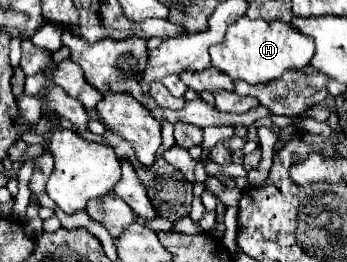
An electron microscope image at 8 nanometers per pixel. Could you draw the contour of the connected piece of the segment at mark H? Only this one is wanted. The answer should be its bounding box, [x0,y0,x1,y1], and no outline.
[209,16,315,86]

